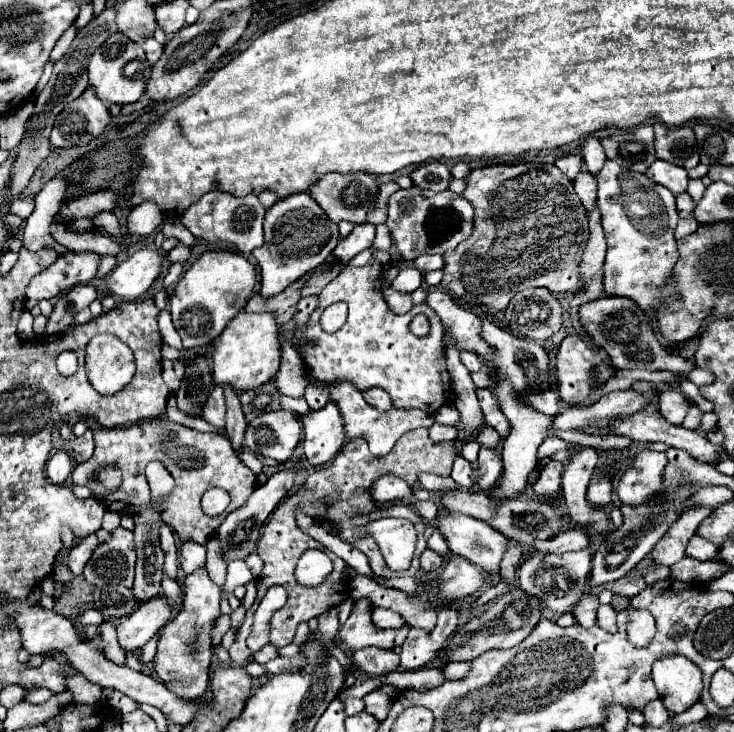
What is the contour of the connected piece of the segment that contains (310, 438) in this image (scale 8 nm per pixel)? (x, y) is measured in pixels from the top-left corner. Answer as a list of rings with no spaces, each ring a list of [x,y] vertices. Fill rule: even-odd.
[[[333,402],[321,410],[309,410],[303,416],[303,432],[303,448],[311,466],[323,466],[331,462],[347,442],[343,418]]]

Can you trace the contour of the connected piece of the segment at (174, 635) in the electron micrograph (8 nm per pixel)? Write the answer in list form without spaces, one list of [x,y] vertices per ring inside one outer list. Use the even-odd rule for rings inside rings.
[[[199,568],[197,572],[193,572],[185,578],[181,610],[161,630],[159,648],[157,648],[153,666],[155,666],[159,680],[165,682],[165,686],[181,698],[199,700],[209,688],[209,666],[211,666],[211,658],[213,658],[211,630],[213,630],[217,618],[221,616],[219,604],[221,604],[219,586],[213,584],[213,580],[209,578],[205,568]]]

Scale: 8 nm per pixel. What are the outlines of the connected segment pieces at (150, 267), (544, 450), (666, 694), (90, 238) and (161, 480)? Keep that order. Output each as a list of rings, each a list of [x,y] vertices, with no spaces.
[[[139,250],[129,260],[117,264],[109,274],[107,286],[115,296],[135,300],[149,290],[157,280],[163,266],[163,254],[159,250]]]
[[[547,438],[541,446],[539,446],[539,452],[537,452],[537,458],[543,460],[543,458],[549,458],[553,452],[557,450],[569,450],[569,444],[559,440],[559,438]]]
[[[671,654],[653,664],[653,682],[671,714],[681,714],[699,702],[703,688],[699,668],[683,668],[683,656]]]
[[[53,222],[53,238],[67,246],[73,252],[97,252],[97,254],[117,254],[119,252],[119,242],[111,240],[109,236],[95,234],[95,232],[83,232],[83,234],[73,234],[69,232],[63,224]]]
[[[151,462],[147,464],[147,470],[145,470],[145,478],[151,486],[151,498],[157,502],[161,502],[175,486],[175,480],[171,478],[171,474],[167,472],[167,468],[161,464],[161,462]]]

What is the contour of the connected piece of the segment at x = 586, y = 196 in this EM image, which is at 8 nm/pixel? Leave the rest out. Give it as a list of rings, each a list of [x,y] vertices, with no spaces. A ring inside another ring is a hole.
[[[581,172],[575,178],[573,184],[575,184],[575,192],[581,198],[585,210],[587,212],[595,210],[595,206],[597,206],[597,184],[595,184],[595,176],[589,174],[589,172]]]

